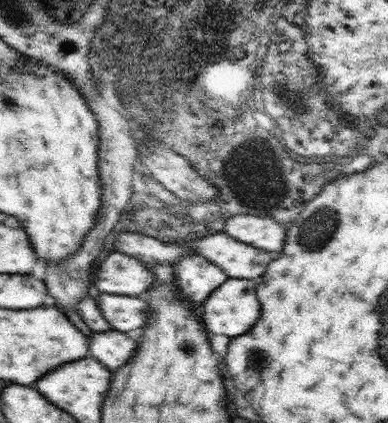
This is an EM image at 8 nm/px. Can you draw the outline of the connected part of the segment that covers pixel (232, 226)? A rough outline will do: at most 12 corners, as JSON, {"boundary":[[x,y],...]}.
{"boundary":[[238,214],[223,232],[281,254],[287,229],[273,217]]}

